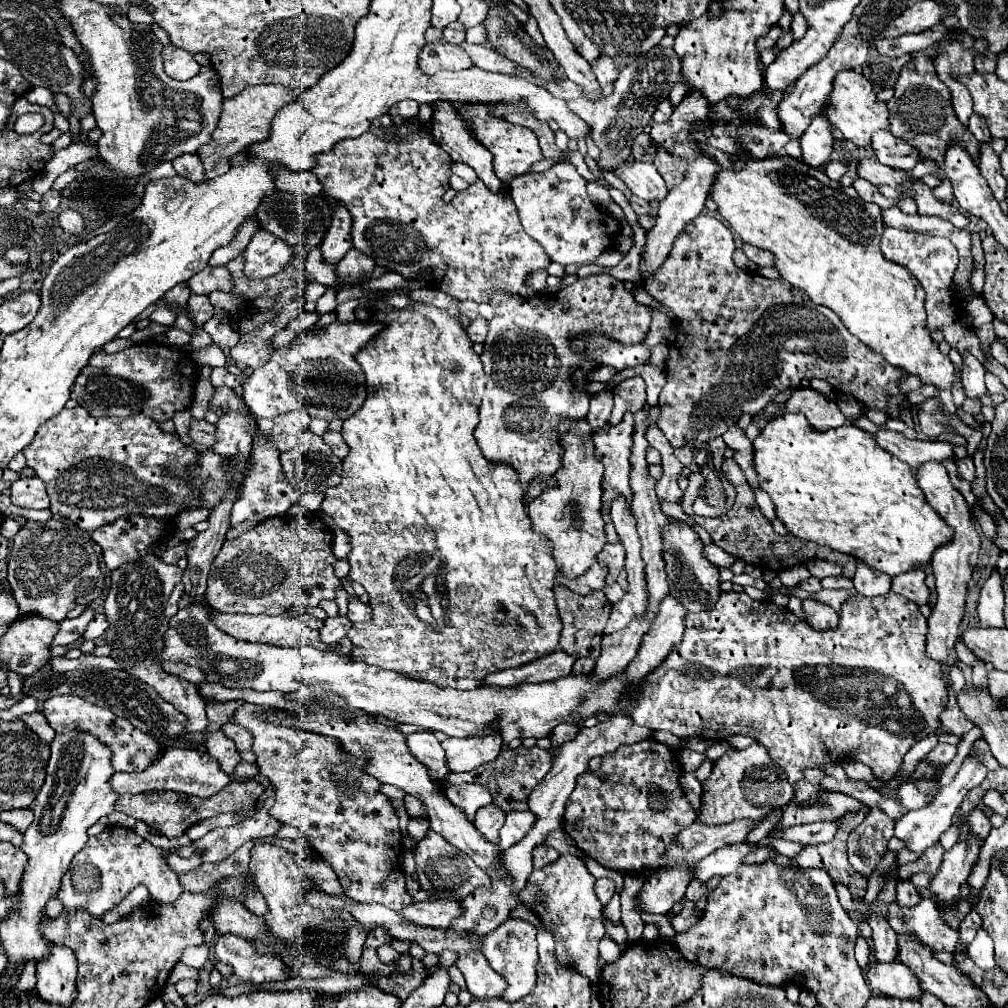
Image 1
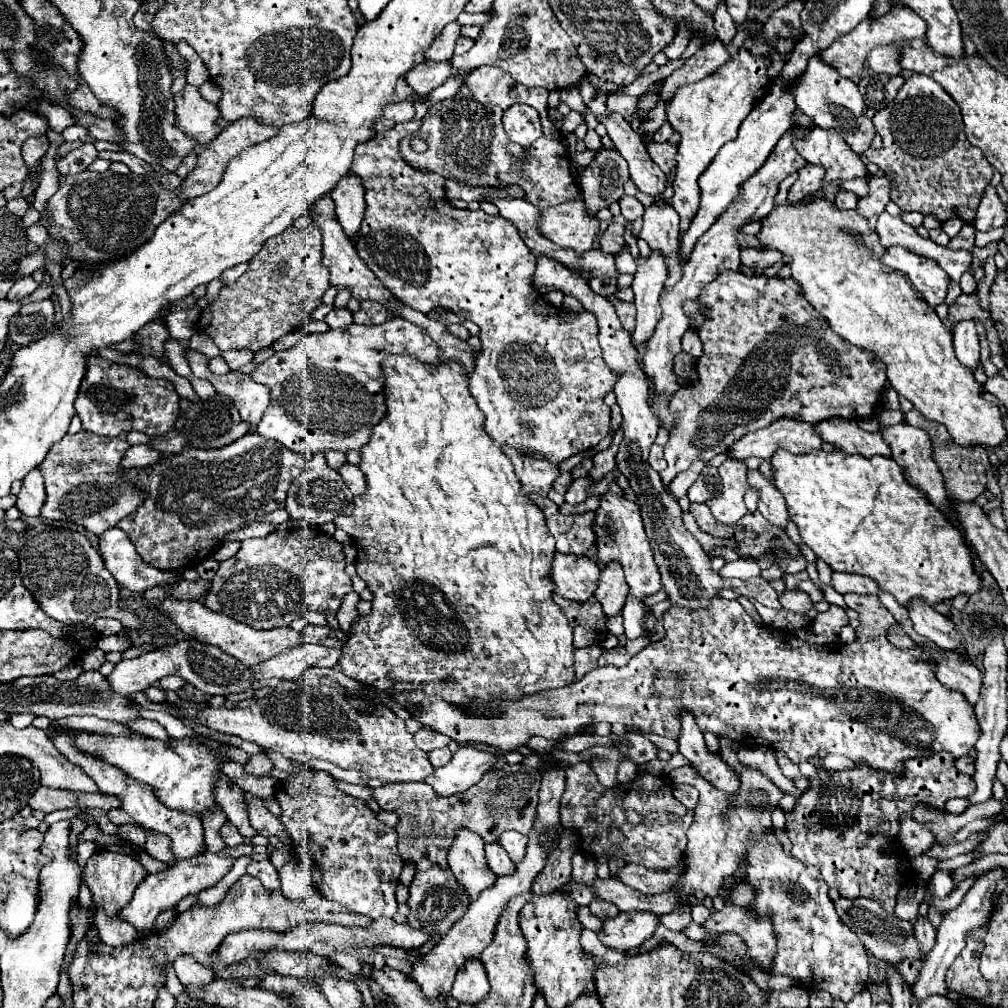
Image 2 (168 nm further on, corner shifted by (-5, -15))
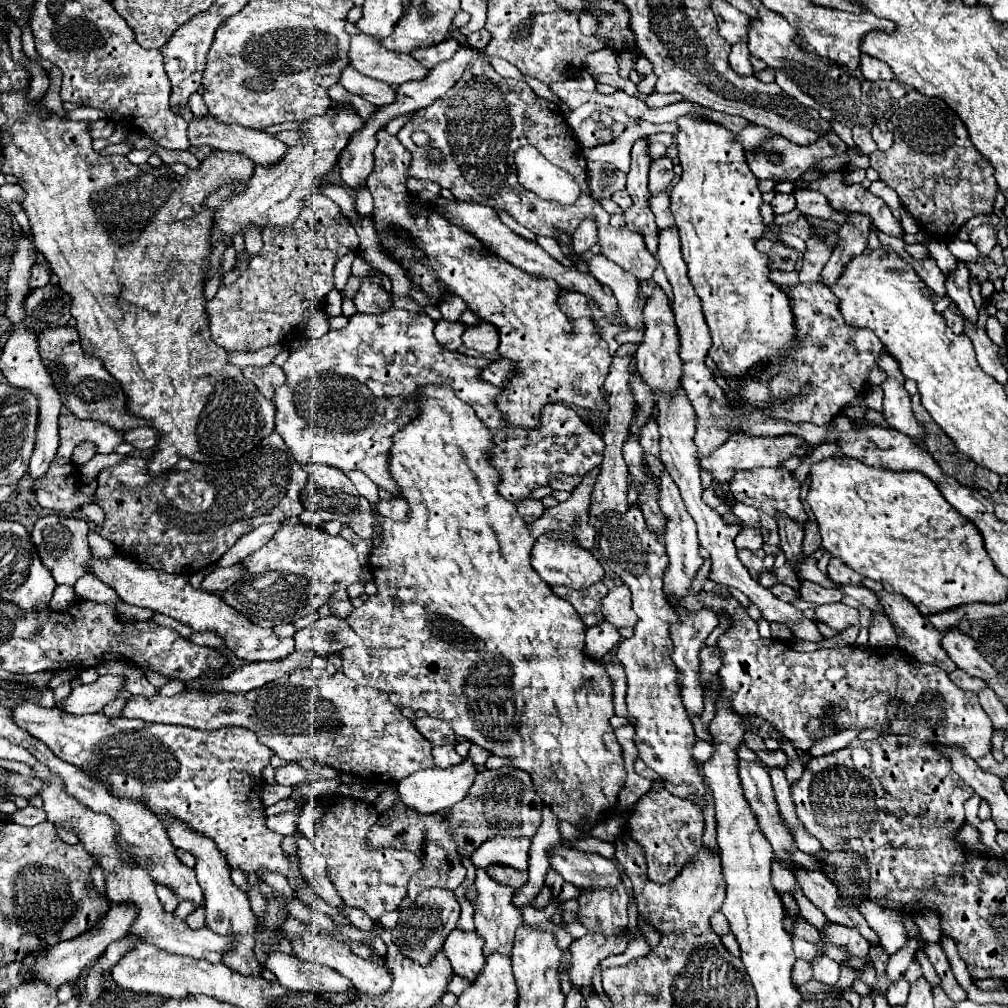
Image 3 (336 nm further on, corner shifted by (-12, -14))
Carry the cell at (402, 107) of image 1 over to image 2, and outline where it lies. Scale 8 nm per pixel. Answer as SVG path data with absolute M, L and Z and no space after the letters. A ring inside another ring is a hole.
M397 102L397 104L387 104L383 108L385 118L393 118L393 122L409 122L415 118L415 108L411 102Z

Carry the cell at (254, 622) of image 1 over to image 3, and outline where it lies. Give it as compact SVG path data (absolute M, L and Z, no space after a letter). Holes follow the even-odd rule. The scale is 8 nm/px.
M116 553L108 561L94 559L90 561L90 573L108 583L122 601L138 607L148 607L156 613L164 613L182 625L188 625L194 633L212 631L222 641L224 647L230 651L232 657L244 659L244 661L274 661L282 659L288 653L294 651L294 639L292 637L278 637L274 629L262 629L256 627L256 623L248 621L244 615L240 615L236 609L228 607L218 595L198 591L190 585L186 575L168 575L164 571L156 571L144 563L136 563L134 559L128 559L128 555Z

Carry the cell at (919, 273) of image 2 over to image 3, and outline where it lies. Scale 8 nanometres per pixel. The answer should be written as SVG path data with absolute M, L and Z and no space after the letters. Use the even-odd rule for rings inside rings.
M906 243L906 245L904 245L904 249L906 249L906 251L912 255L912 259L916 259L916 261L930 259L928 247L926 247L926 245L922 245L922 243L916 243L916 245L910 245L910 243Z

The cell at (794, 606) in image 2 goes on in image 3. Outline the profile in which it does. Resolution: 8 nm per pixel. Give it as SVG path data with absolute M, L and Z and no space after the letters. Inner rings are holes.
M784 583L774 585L770 591L772 591L780 601L784 601L784 603L794 603L796 599L800 599L800 597L798 597L798 591L792 589L790 585L784 585Z

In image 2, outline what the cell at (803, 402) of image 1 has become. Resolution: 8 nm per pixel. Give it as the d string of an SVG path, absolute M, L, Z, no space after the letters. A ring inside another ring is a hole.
M775 420L769 428L745 434L727 448L731 460L747 460L751 456L769 460L775 450L785 448L791 454L809 454L821 450L823 440L813 432L811 424L795 420Z

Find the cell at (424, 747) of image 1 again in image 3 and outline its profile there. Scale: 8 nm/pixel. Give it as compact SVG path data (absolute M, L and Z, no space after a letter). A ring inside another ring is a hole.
M444 745L444 747L434 747L432 751L436 767L452 767L462 761L462 757L456 753L454 745Z

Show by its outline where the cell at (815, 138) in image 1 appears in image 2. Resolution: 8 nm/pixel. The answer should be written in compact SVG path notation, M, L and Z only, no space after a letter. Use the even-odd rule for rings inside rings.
M805 164L805 168L799 170L799 178L789 188L787 200L791 204L797 204L797 202L805 200L807 196L811 196L813 192L817 192L821 188L821 176L823 174L825 172L821 172L821 168L813 168L813 164Z

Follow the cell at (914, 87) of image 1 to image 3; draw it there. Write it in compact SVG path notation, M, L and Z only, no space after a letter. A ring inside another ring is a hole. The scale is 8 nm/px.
M914 89L898 101L898 109L890 117L890 121L894 125L894 145L886 153L870 153L870 167L878 171L880 181L884 181L898 193L906 211L914 219L918 219L922 229L928 231L932 239L946 241L946 237L956 235L968 219L976 215L992 215L992 205L998 191L994 167L980 155L980 151L974 149L968 129L964 127L956 111L948 107L948 103L942 103L942 99L938 97L926 97Z

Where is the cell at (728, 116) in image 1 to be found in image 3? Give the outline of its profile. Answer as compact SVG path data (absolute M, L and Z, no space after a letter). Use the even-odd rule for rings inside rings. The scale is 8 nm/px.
M670 157L664 159L654 159L650 165L650 179L648 179L648 189L652 193L658 193L662 189L668 189L674 179L674 165Z

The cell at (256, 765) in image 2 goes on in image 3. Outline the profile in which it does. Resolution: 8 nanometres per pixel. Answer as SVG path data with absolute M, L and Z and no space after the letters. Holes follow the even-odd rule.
M288 763L288 765L282 765L282 767L276 769L276 783L280 783L280 785L294 787L300 781L304 781L306 777L308 777L308 771L302 769L300 765L290 765Z

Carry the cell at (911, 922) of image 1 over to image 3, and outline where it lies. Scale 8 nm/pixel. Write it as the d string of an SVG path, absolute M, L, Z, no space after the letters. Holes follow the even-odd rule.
M802 869L796 873L796 879L804 891L804 895L808 895L808 899L834 923L842 923L848 925L852 929L856 929L860 935L864 935L872 945L880 943L880 937L876 931L870 929L868 921L864 919L864 915L854 909L852 905L844 905L840 907L838 903L842 901L842 897L836 891L836 885L824 877L824 873L820 871L808 871Z

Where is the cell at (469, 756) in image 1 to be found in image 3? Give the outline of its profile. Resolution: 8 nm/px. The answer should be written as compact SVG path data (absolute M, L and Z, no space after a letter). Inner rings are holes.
M466 757L462 763L458 763L458 767L446 767L446 769L432 767L432 769L412 773L410 777L406 777L398 783L398 793L400 793L400 799L404 805L414 807L420 813L434 813L434 811L448 809L448 807L456 805L460 799L464 799L476 779L476 775L478 775L476 765L472 763L470 757Z

